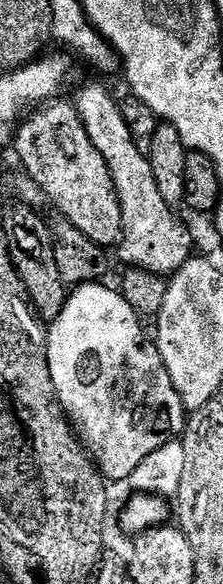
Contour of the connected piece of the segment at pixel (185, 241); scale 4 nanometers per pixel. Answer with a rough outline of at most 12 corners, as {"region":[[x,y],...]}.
{"region":[[78,91],[79,119],[123,211],[118,255],[169,277],[195,254],[119,100]]}

